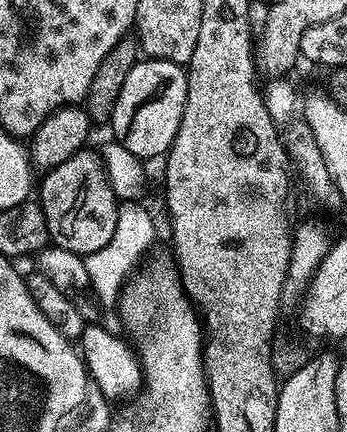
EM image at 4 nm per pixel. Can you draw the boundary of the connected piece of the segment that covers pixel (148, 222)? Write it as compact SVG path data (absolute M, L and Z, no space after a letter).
M133 201L118 203L116 228L111 240L103 248L99 248L99 251L84 257L89 287L103 310L109 309L109 306L118 305L120 291L126 279L136 269L139 264L137 262L155 238L155 224L144 206L144 203Z

